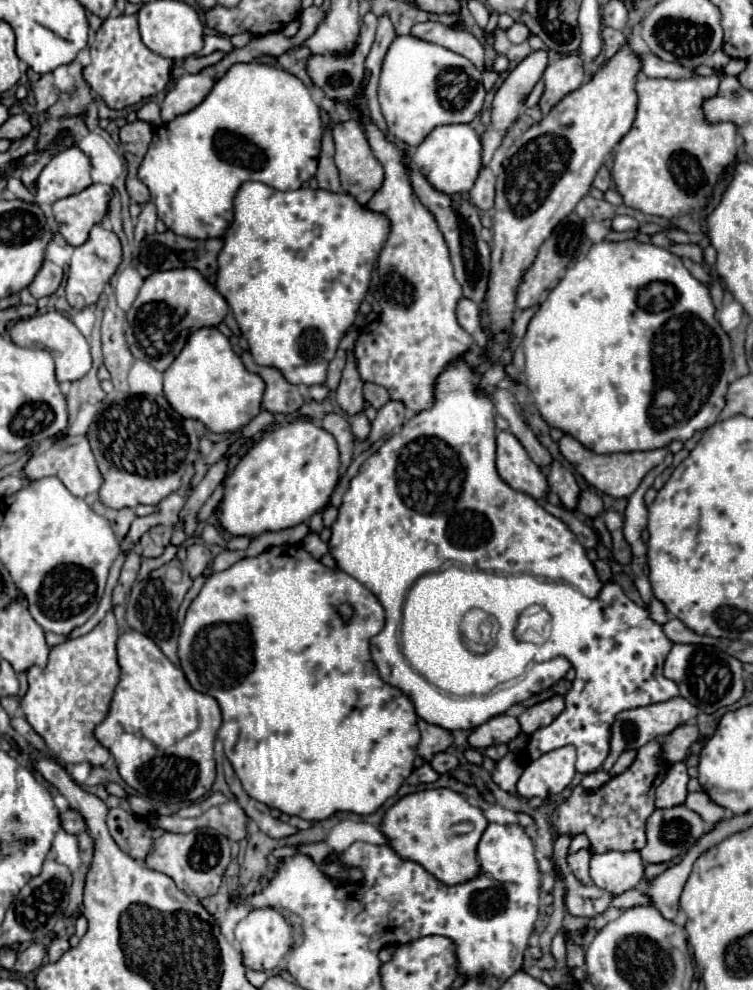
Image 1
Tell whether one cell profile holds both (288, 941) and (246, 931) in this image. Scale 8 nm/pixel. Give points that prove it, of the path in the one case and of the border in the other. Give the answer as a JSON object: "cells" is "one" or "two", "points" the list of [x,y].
{"cells":"one","points":[[264,935],[252,928]]}

